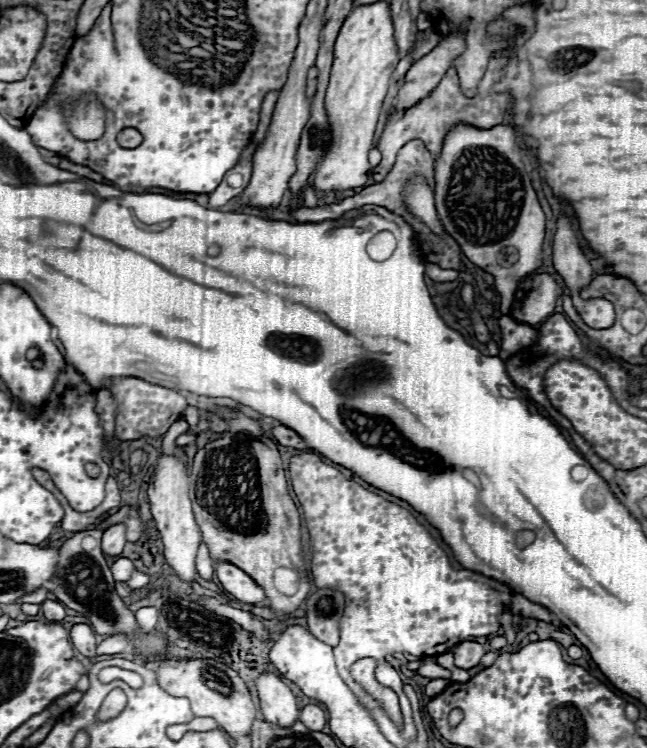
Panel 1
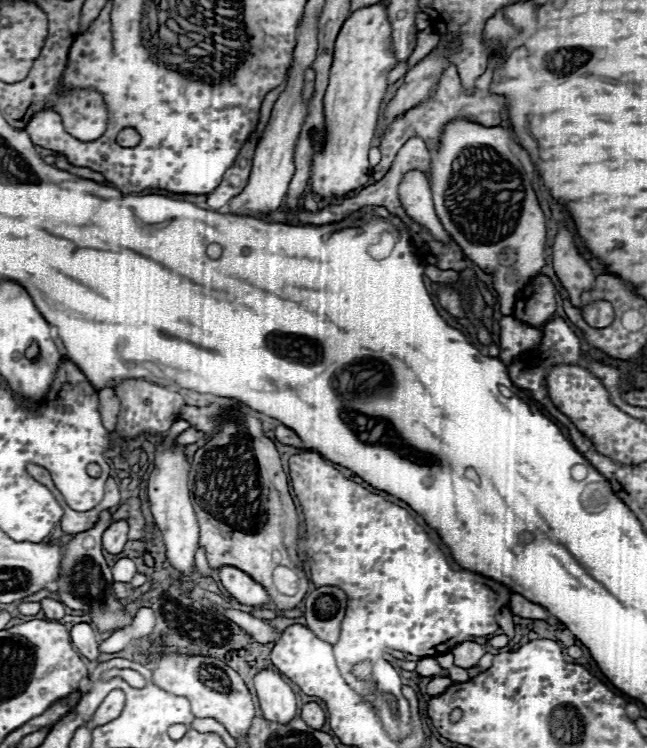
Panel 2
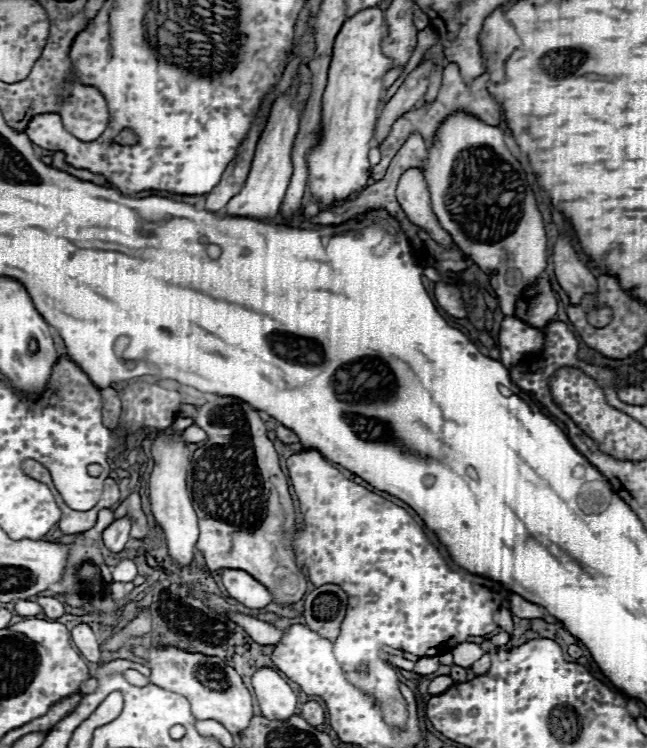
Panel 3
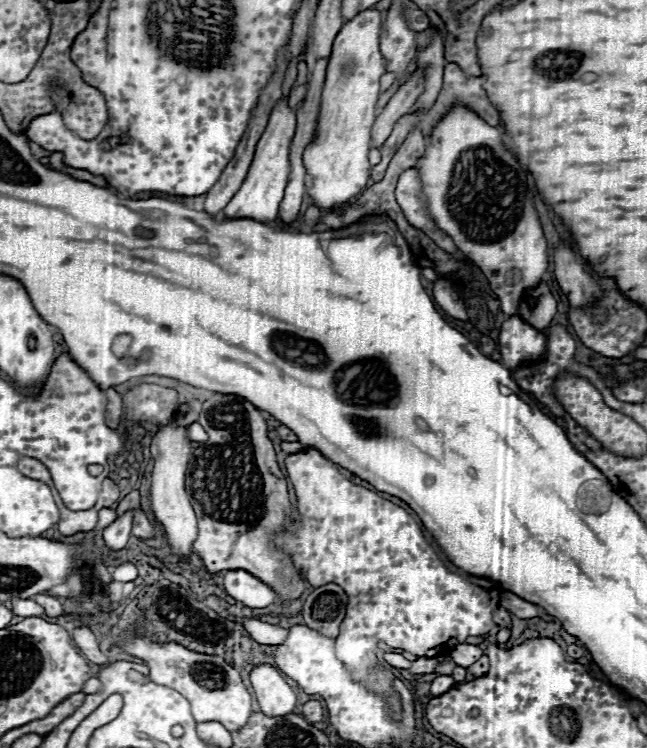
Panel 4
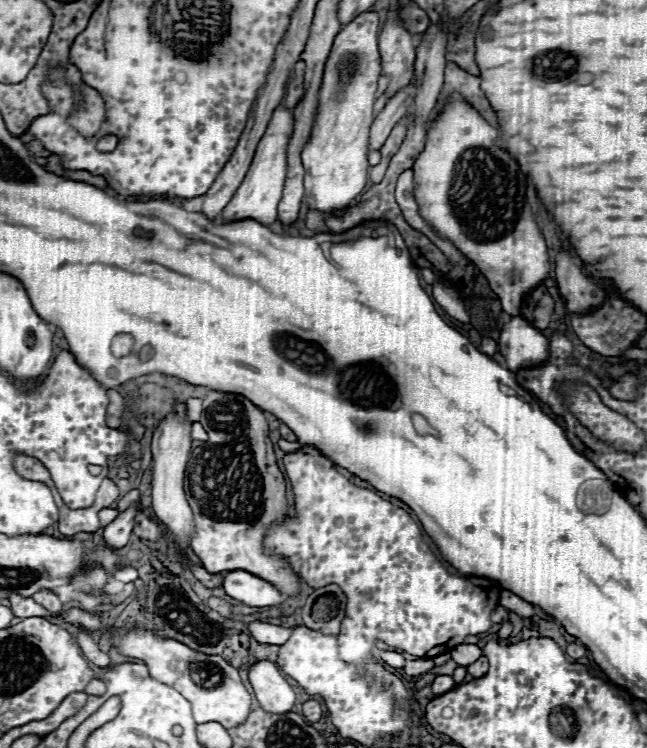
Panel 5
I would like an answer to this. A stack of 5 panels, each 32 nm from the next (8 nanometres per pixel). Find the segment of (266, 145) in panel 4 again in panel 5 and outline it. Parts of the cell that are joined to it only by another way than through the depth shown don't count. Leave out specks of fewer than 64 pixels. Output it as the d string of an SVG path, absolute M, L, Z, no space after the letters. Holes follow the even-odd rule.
M278 106L274 110L274 116L268 124L264 138L260 140L260 146L250 164L250 170L246 172L242 184L234 192L228 206L222 210L222 222L256 220L260 224L270 226L276 220L276 208L282 198L282 188L284 188L284 178L286 178L286 146L288 146L290 136L292 136L292 112L286 110L284 106Z

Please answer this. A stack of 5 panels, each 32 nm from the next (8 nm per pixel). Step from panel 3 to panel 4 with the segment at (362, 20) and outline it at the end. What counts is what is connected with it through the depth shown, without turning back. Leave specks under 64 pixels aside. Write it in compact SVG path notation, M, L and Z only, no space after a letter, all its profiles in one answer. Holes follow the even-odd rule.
M364 10L354 16L350 22L342 26L334 40L334 48L326 68L326 82L322 88L320 98L320 114L316 124L316 136L304 150L304 168L306 168L306 194L310 196L310 204L318 206L320 210L334 210L348 204L356 194L366 188L370 176L368 164L368 150L370 150L370 130L376 118L374 106L378 100L380 76L384 74L384 58L378 50L380 40L380 12L378 10Z

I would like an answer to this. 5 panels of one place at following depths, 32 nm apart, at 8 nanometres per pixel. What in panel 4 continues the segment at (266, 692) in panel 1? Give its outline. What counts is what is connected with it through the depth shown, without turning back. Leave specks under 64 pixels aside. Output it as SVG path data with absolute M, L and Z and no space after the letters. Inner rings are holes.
M258 664L250 672L250 682L254 686L260 708L268 716L284 716L294 710L296 694L288 682L280 676L278 668L272 664Z

